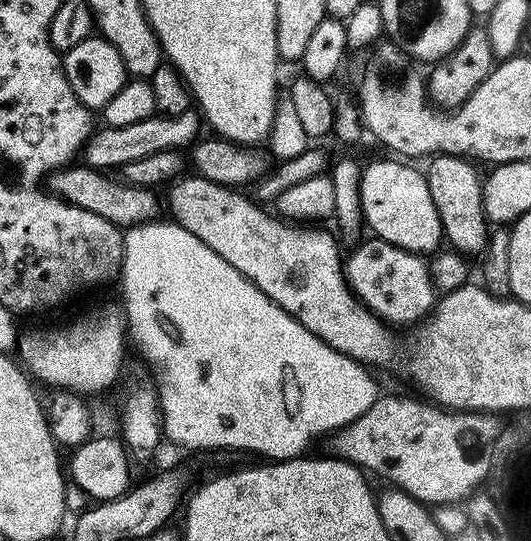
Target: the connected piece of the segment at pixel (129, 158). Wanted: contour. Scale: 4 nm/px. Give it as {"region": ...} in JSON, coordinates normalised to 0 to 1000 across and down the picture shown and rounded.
{"region":[[[360,200],[337,214],[290,214],[277,222],[262,222],[254,229],[232,229],[230,233],[192,231],[177,238],[168,261],[160,264],[156,299],[179,314],[213,318],[239,303],[249,303],[271,290],[288,288],[309,277],[333,277],[341,270],[354,272],[373,261],[382,240],[382,220],[369,201]]]}

